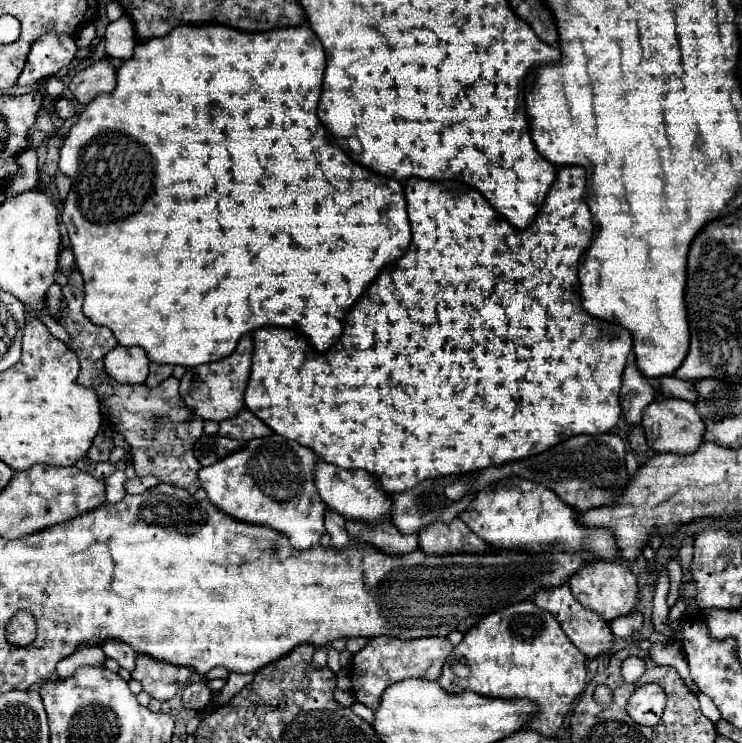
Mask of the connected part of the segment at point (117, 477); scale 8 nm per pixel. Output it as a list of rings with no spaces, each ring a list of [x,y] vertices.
[[[117,470],[115,474],[107,478],[107,502],[109,504],[117,504],[127,496],[125,482],[127,482],[127,476],[123,470]]]

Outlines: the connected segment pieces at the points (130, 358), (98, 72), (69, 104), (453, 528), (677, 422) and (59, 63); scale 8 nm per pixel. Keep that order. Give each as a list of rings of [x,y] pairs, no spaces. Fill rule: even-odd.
[[[115,346],[103,358],[105,372],[121,384],[143,384],[149,374],[149,358],[143,348]]]
[[[101,60],[81,72],[71,80],[69,90],[73,92],[77,102],[91,102],[97,94],[111,92],[115,88],[115,68],[109,64],[109,60]]]
[[[57,98],[55,102],[55,114],[61,118],[61,120],[67,120],[75,114],[75,102],[73,100],[67,100],[67,98]]]
[[[461,518],[451,522],[433,522],[419,532],[419,544],[423,552],[447,554],[447,552],[489,552],[489,544],[479,540]]]
[[[659,398],[651,402],[643,412],[641,426],[645,430],[649,448],[653,448],[655,452],[683,452],[683,454],[691,454],[699,448],[705,430],[705,424],[695,412],[695,406],[687,400],[675,400],[675,398]]]
[[[65,34],[43,36],[43,40],[37,40],[37,44],[31,46],[27,64],[17,80],[17,86],[29,86],[53,74],[59,74],[73,62],[75,52],[77,44],[73,36]]]

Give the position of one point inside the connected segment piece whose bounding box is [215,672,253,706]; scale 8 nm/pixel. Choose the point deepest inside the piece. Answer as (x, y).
(236, 681)

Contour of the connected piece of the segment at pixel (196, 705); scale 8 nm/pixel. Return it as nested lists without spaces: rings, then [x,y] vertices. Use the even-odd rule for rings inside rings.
[[[197,682],[197,684],[189,684],[183,690],[181,702],[185,708],[189,710],[201,710],[203,706],[207,706],[211,702],[211,690],[205,686],[205,682]]]

